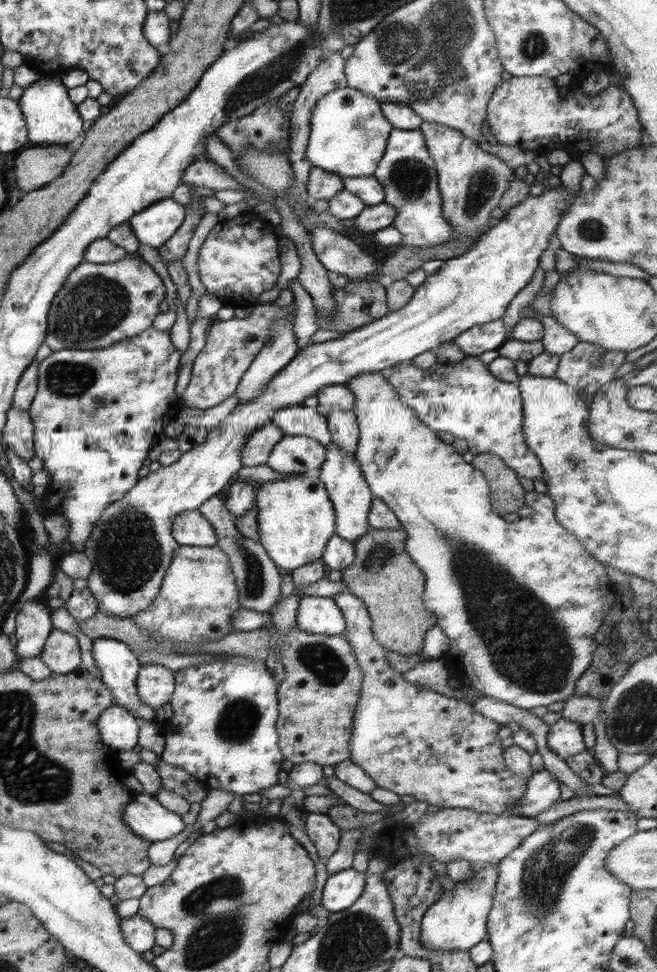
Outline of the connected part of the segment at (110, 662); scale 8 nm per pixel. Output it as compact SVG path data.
M96 638L92 640L92 658L94 660L101 680L106 684L114 698L117 705L121 705L127 709L135 718L141 718L145 722L157 722L155 719L155 709L145 706L142 702L138 701L136 697L135 681L137 671L140 667L140 662L129 647L121 641L113 640L112 638Z

